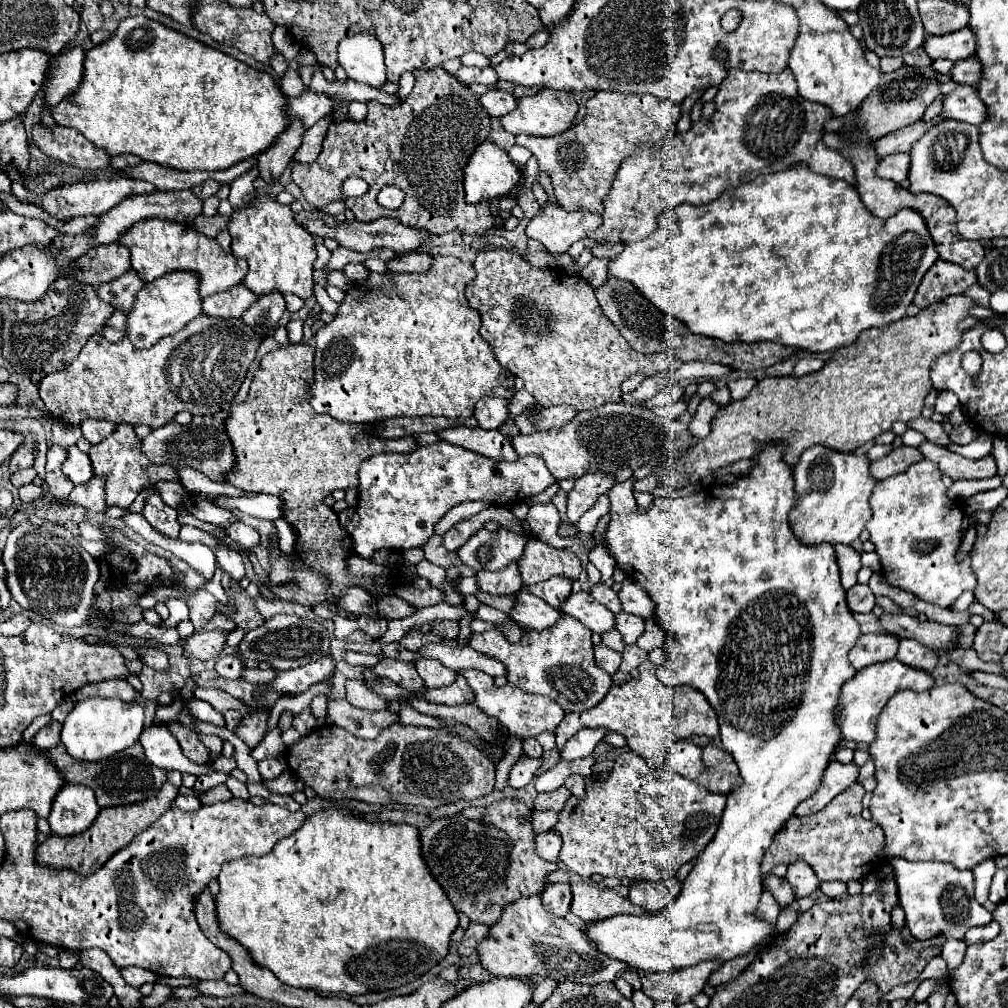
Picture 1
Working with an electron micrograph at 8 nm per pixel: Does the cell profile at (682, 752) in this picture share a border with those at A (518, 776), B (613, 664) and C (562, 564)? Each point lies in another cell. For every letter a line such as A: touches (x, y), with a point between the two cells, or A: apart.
A: apart
B: apart
C: apart

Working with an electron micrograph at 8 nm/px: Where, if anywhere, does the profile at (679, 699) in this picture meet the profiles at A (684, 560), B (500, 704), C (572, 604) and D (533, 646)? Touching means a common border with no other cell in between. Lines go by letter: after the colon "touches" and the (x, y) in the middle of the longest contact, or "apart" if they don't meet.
A: touches (703, 695)
B: touches (560, 721)
C: apart
D: touches (590, 707)

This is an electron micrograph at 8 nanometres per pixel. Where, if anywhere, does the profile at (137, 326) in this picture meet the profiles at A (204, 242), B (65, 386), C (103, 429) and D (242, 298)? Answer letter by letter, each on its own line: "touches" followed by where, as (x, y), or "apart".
A: touches (181, 270)
B: touches (161, 338)
C: apart
D: touches (200, 307)

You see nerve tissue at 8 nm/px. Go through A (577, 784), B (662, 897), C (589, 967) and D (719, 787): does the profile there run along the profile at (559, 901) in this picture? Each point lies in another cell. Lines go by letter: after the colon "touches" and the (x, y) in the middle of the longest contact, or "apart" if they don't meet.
A: apart
B: apart
C: touches (549, 910)
D: apart

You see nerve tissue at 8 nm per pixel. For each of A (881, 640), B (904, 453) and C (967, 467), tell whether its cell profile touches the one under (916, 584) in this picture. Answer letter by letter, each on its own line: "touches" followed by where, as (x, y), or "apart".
A: apart
B: touches (900, 471)
C: touches (935, 464)

